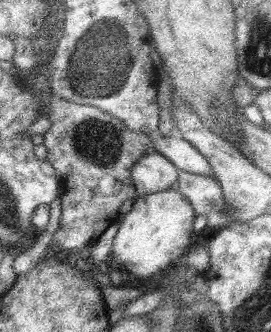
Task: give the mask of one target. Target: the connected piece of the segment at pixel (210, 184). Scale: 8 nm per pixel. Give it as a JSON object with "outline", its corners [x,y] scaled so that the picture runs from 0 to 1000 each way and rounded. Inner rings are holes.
{"outline":[[[664,515],[642,551],[653,575],[701,605],[716,648],[760,654],[768,684],[815,690],[852,675],[812,578],[815,566],[786,530]]]}

